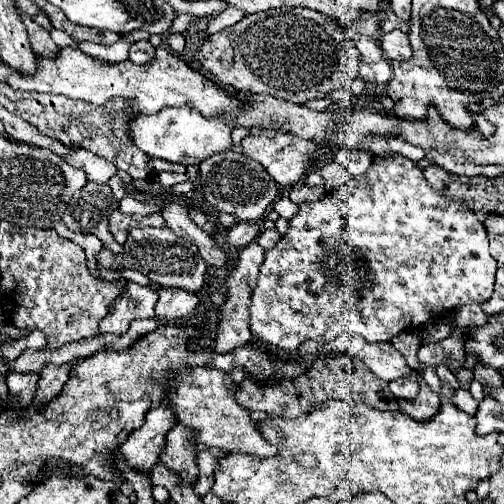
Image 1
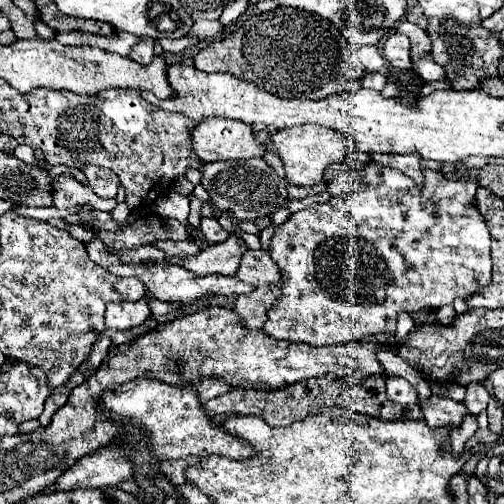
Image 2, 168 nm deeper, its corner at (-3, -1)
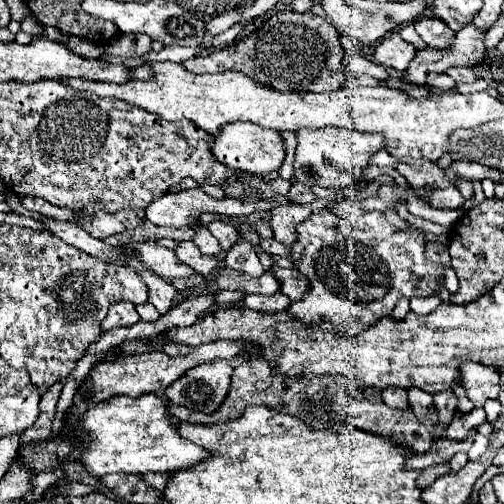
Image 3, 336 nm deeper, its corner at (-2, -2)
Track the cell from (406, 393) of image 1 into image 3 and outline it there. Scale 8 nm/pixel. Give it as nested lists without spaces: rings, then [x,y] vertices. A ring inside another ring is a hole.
[[[390,386],[388,390],[382,390],[382,400],[384,400],[384,404],[388,404],[390,408],[410,408],[408,390],[404,390],[404,388]]]

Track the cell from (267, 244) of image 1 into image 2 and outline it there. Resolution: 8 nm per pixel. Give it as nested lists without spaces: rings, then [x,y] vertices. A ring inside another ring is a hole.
[[[247,249],[247,253],[243,253],[241,265],[239,265],[235,277],[239,277],[243,283],[251,283],[251,285],[279,287],[279,281],[283,281],[279,277],[279,267],[275,265],[275,261],[271,261],[271,257],[267,253],[263,253],[261,249],[257,249],[257,251]]]

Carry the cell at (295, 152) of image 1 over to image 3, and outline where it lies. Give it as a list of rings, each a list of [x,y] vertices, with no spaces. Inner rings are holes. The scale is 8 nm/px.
[[[300,128],[296,132],[296,160],[294,160],[294,180],[308,186],[322,188],[344,188],[360,180],[362,170],[368,166],[370,156],[384,148],[378,134],[364,134],[346,128]]]

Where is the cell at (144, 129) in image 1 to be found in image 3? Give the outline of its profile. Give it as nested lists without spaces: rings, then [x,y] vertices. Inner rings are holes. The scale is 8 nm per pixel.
[[[232,122],[220,128],[220,132],[214,136],[212,154],[222,162],[224,166],[232,170],[244,170],[244,172],[256,172],[256,174],[268,174],[272,170],[278,170],[284,160],[284,142],[282,138],[268,128],[256,126],[252,122]]]

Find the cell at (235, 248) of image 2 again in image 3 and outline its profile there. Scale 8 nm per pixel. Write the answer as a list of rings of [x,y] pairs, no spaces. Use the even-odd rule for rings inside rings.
[[[154,242],[128,244],[128,248],[136,250],[140,254],[142,262],[164,278],[170,278],[170,280],[174,280],[174,278],[192,278],[192,276],[198,274],[196,270],[192,270],[184,262],[180,262],[172,250],[160,248]]]

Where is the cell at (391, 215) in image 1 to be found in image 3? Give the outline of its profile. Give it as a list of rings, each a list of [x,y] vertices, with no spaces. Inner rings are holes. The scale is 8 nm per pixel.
[[[330,210],[312,212],[296,226],[296,240],[290,244],[294,268],[310,282],[310,290],[288,306],[288,314],[302,324],[318,326],[330,322],[334,332],[346,338],[390,316],[396,302],[406,298],[428,298],[438,294],[444,266],[426,258],[426,232],[408,222],[408,230],[392,226],[382,212],[372,210],[356,222],[340,218]]]

